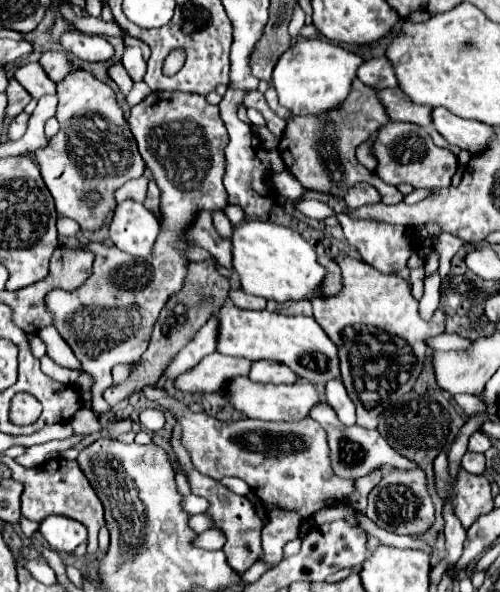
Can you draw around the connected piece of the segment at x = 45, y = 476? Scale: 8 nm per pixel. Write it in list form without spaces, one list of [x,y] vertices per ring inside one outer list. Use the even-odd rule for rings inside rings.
[[[57,456],[37,468],[21,468],[19,480],[25,484],[25,490],[21,496],[21,512],[25,518],[39,522],[41,518],[51,516],[51,514],[61,514],[61,516],[69,516],[69,518],[75,518],[75,514],[77,514],[77,522],[81,522],[89,532],[87,552],[89,554],[97,552],[97,532],[101,526],[105,526],[103,506],[101,506],[101,500],[97,498],[97,494],[93,492],[93,488],[89,486],[89,482],[85,480],[85,476],[79,470],[75,460],[69,462],[61,456]]]

